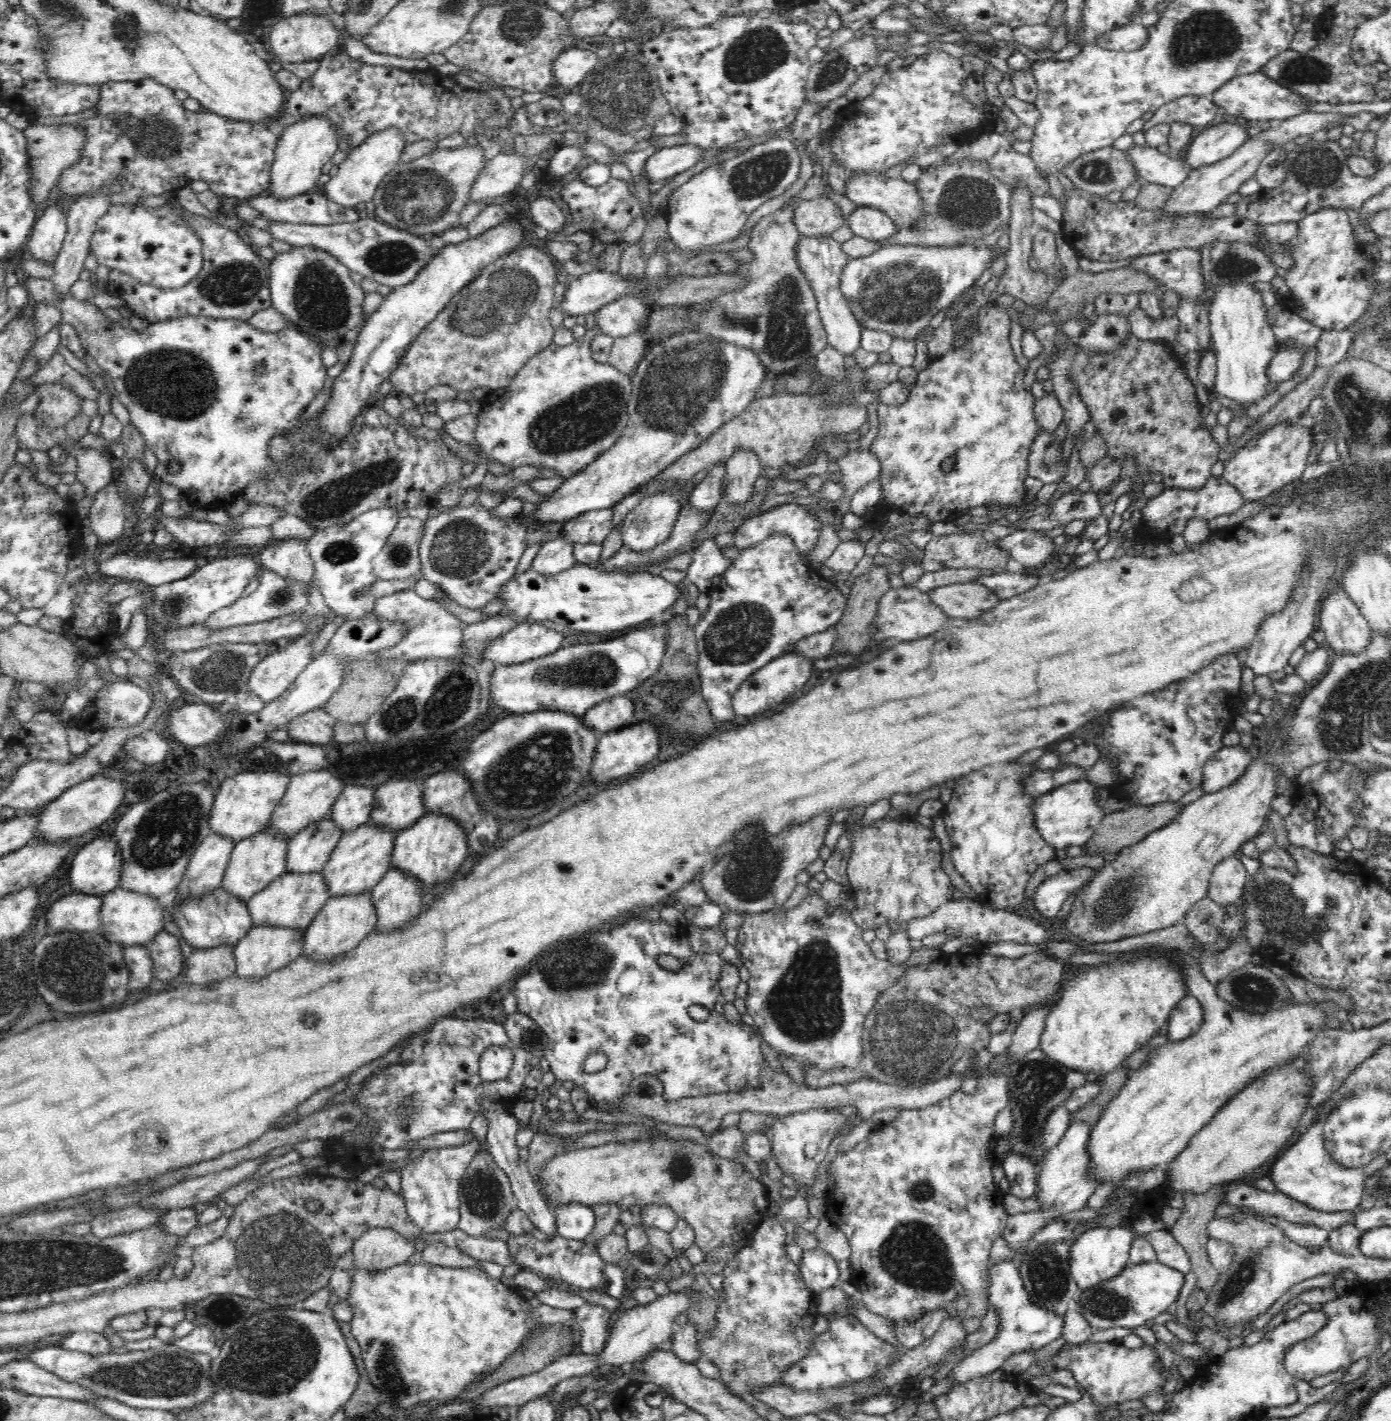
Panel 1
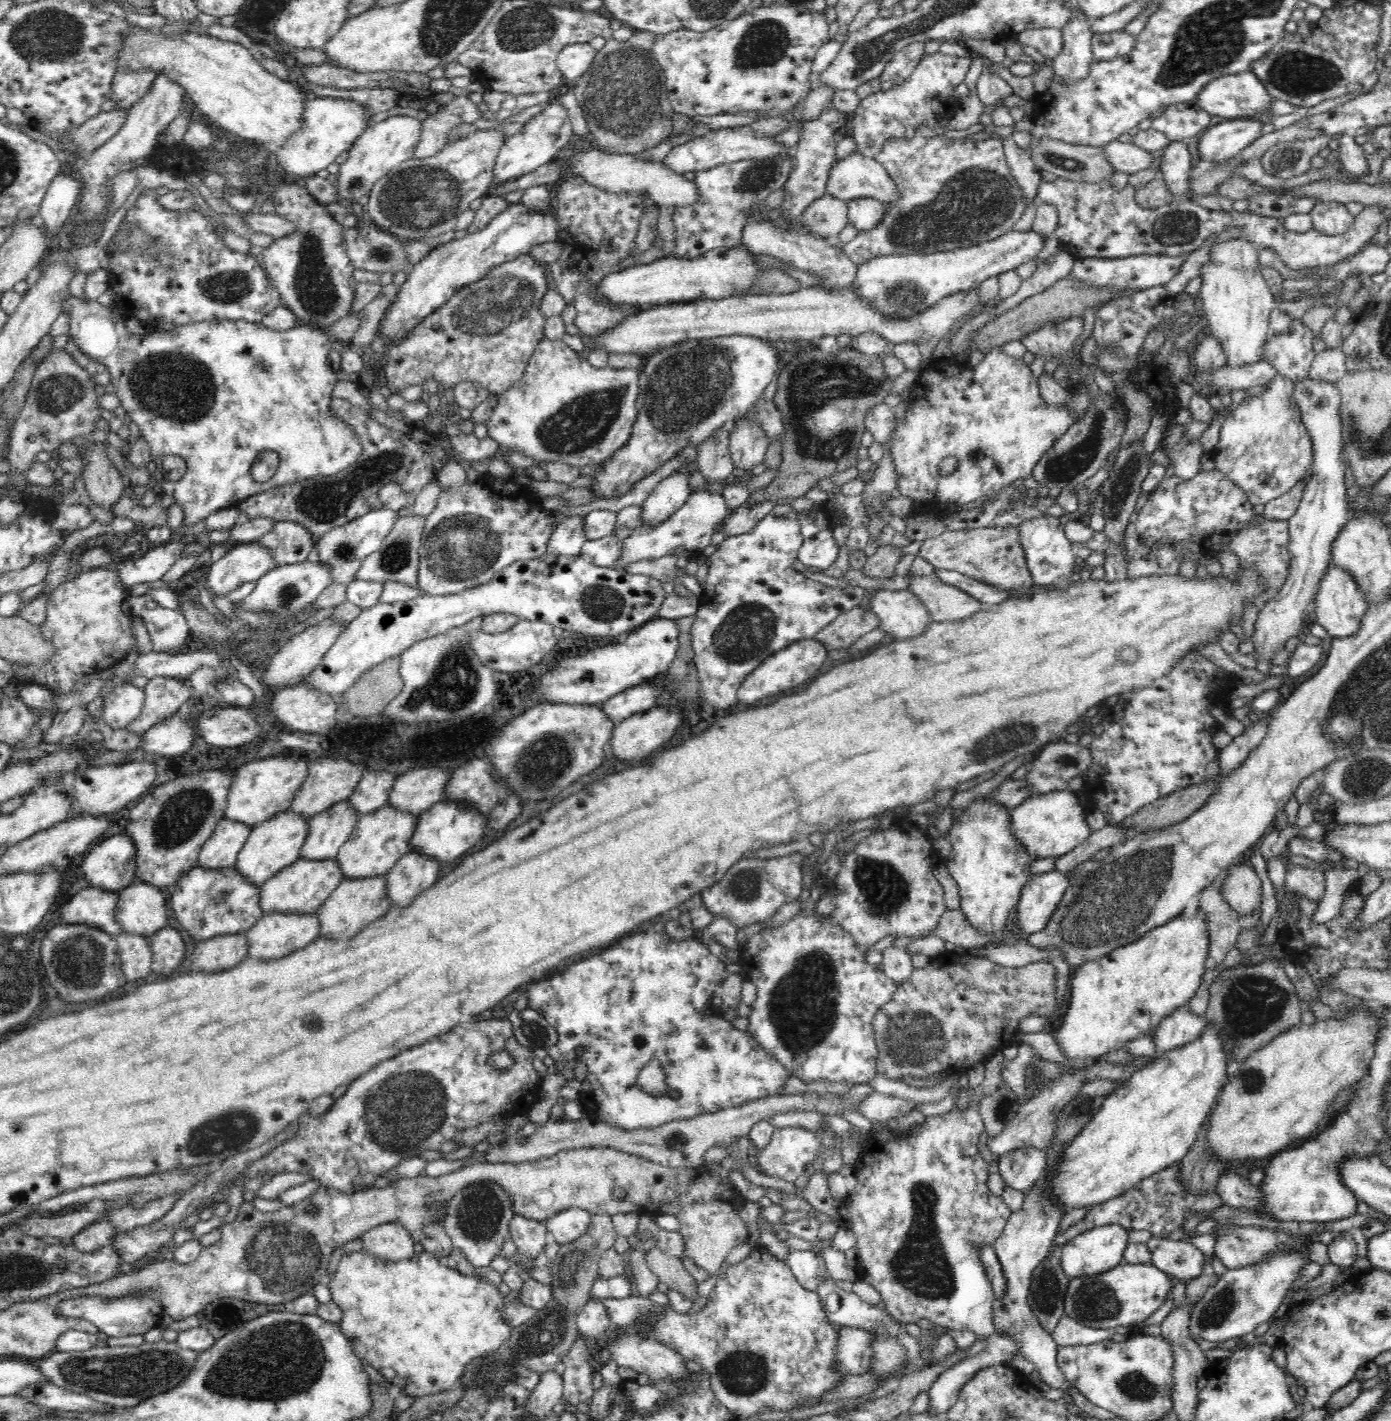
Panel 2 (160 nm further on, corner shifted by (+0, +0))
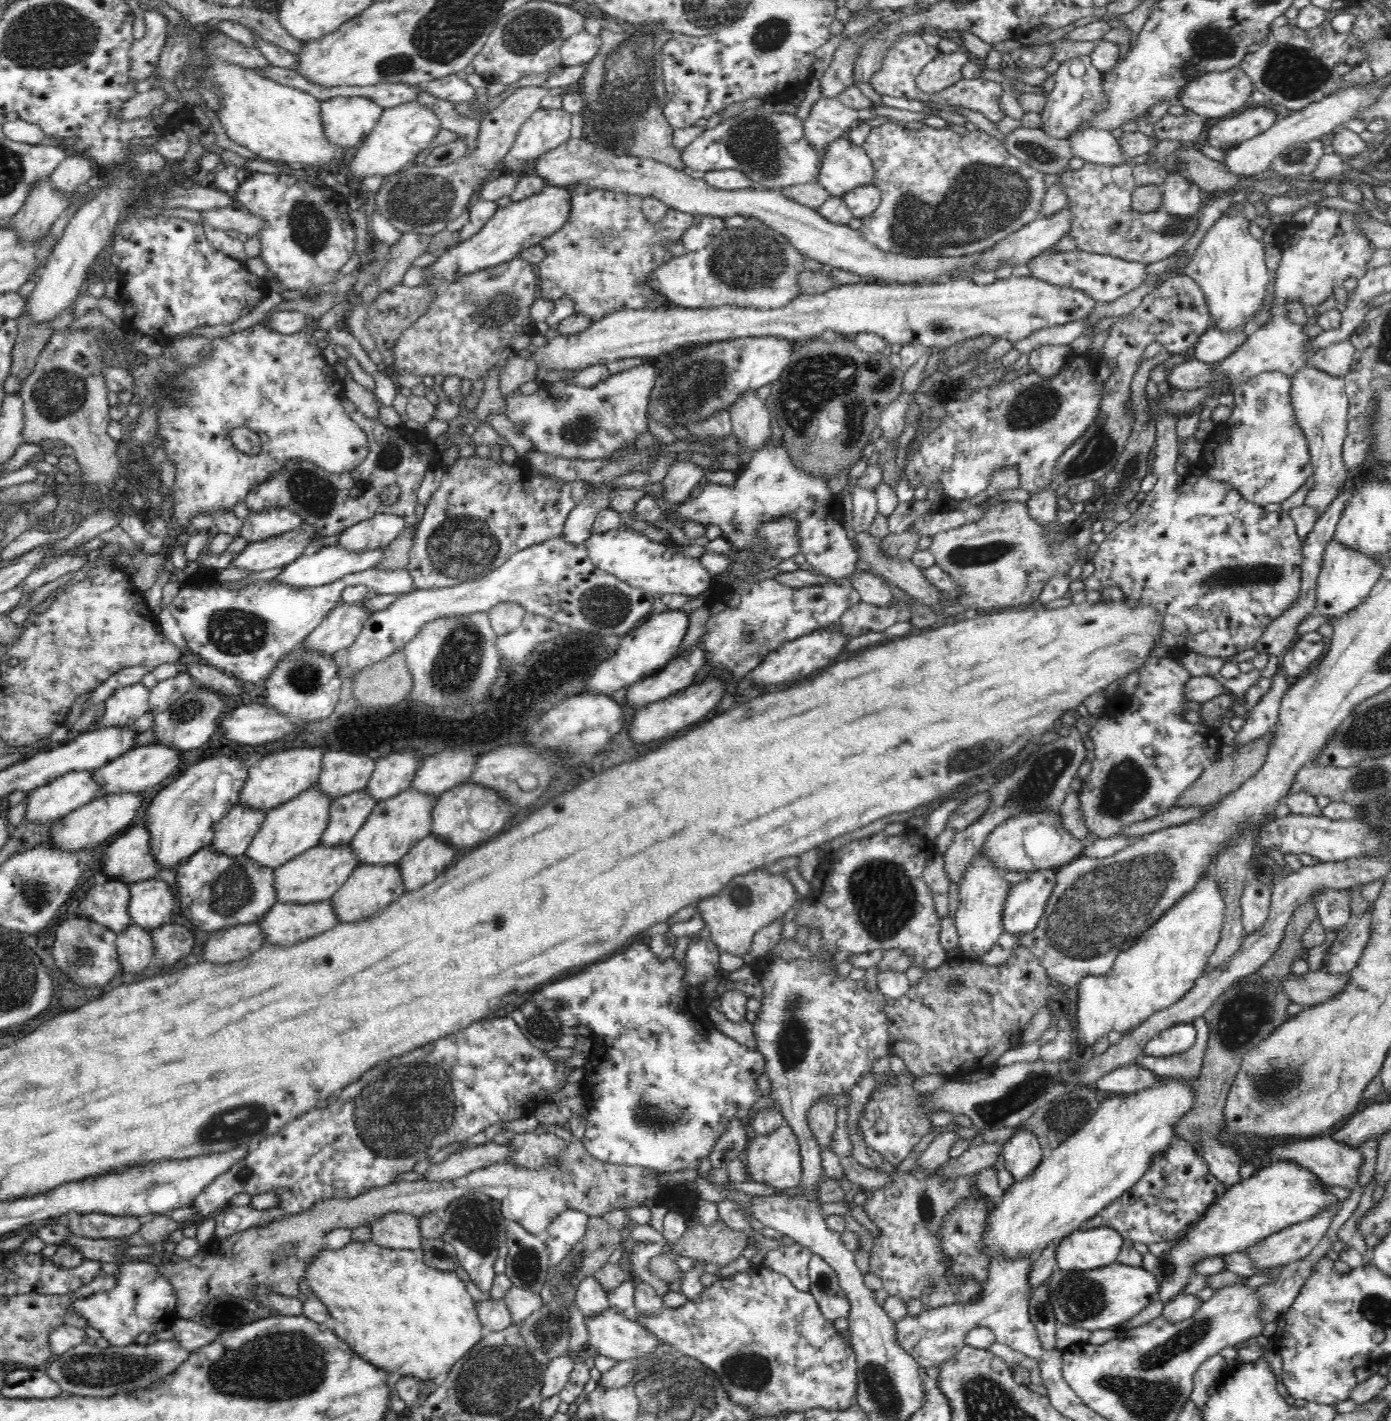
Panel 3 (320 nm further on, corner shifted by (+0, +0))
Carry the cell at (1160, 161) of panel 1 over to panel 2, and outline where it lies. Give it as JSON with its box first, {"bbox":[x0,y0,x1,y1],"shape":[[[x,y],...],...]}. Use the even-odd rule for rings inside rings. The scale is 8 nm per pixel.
{"bbox":[1100,139,1153,175],"shape":[[[1116,139],[1100,147],[1106,160],[1118,172],[1132,175],[1152,166],[1153,157],[1150,152],[1136,146],[1131,140],[1120,142]]]}

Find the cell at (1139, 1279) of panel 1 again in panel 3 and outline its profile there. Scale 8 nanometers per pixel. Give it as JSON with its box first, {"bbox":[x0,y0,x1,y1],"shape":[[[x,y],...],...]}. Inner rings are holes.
{"bbox":[1047,1262,1160,1330],"shape":[[[1113,1262],[1105,1267],[1085,1271],[1064,1271],[1054,1266],[1047,1280],[1048,1300],[1059,1324],[1069,1324],[1086,1330],[1106,1330],[1123,1327],[1127,1320],[1158,1300],[1160,1283],[1143,1267]]]}

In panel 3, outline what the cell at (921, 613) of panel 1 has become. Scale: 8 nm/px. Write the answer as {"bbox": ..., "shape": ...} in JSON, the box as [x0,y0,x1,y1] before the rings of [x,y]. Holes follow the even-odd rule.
{"bbox":[849,570,893,611],"shape":[[[855,570],[849,576],[852,588],[860,593],[861,602],[874,604],[877,610],[887,611],[892,608],[893,596],[888,584],[872,572]]]}

